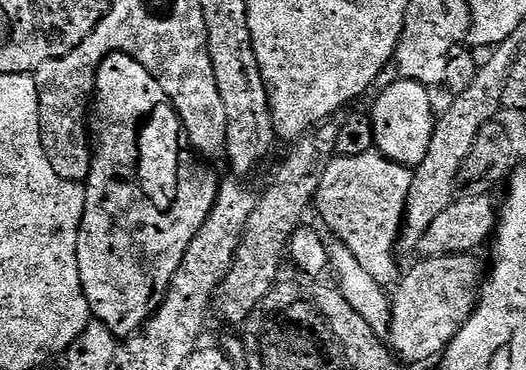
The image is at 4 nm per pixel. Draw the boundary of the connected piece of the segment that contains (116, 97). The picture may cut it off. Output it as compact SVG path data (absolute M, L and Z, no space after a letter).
M110 53L99 64L99 70L95 72L95 91L89 105L89 144L91 146L91 169L87 172L85 182L87 194L85 195L85 211L77 239L77 267L87 301L91 304L92 318L107 327L111 333L115 334L116 338L122 339L130 337L146 323L153 312L157 298L167 292L167 285L173 279L189 243L193 243L193 235L197 235L197 231L201 231L201 223L205 223L209 211L215 206L221 181L220 178L215 178L213 170L206 169L203 165L195 165L194 159L196 160L196 158L194 156L191 156L192 158L183 157L183 145L185 149L183 123L175 113L169 95L165 95L159 80L141 63L134 61L128 53Z

